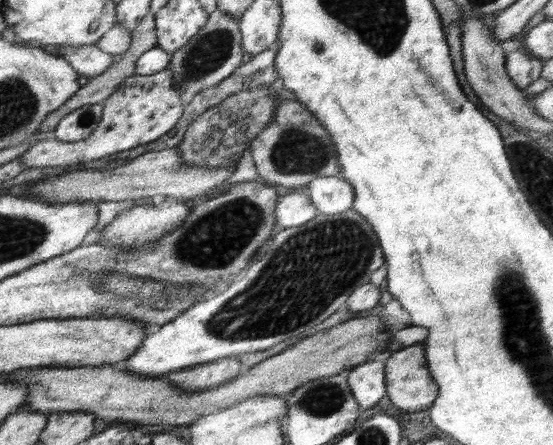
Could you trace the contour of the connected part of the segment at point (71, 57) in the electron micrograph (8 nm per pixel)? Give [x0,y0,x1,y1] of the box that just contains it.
[57,44,113,76]

